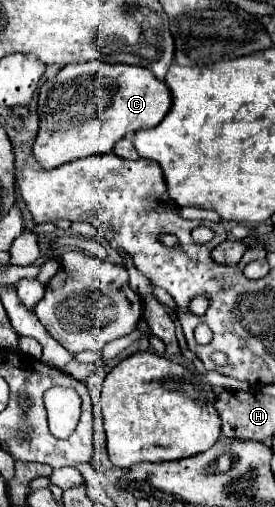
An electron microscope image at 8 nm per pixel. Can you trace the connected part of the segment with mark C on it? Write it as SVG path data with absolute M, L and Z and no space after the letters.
M88 61L88 63L76 63L66 65L56 75L56 87L54 81L46 81L40 87L38 97L38 113L40 113L40 131L34 141L34 157L40 161L44 169L52 169L56 165L64 165L68 161L96 155L96 153L108 153L112 151L114 143L138 129L150 129L156 127L164 115L172 107L172 95L164 81L156 79L150 69L138 67L138 65L112 65L104 61Z

